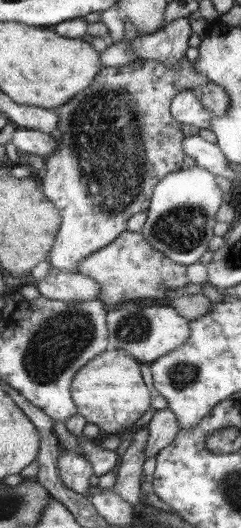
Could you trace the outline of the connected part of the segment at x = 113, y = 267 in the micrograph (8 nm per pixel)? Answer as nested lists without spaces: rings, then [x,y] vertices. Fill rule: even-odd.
[[[124,231],[110,246],[95,251],[77,265],[80,274],[91,276],[101,283],[99,299],[109,308],[130,301],[168,303],[166,291],[172,289],[181,292],[189,283],[186,266],[176,263],[159,248],[152,246],[141,232]]]

